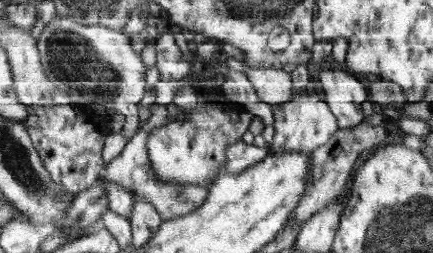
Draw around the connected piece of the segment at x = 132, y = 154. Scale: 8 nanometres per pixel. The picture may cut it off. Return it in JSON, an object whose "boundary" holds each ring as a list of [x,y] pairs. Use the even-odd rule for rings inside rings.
{"boundary":[[[172,102],[167,105],[153,104],[147,123],[140,128],[136,136],[133,136],[127,143],[123,143],[123,150],[109,162],[103,173],[103,177],[107,181],[119,183],[119,185],[127,187],[127,190],[134,192],[134,195],[147,197],[151,203],[155,203],[157,211],[161,213],[161,217],[165,221],[195,212],[195,210],[205,203],[207,195],[210,193],[210,188],[207,188],[207,186],[181,186],[181,184],[169,184],[169,182],[165,184],[165,182],[161,182],[157,178],[155,168],[151,167],[150,151],[147,148],[147,141],[149,141],[149,136],[151,136],[151,129],[155,129],[155,127],[163,125],[163,123],[173,121],[181,111],[185,110]]]}

